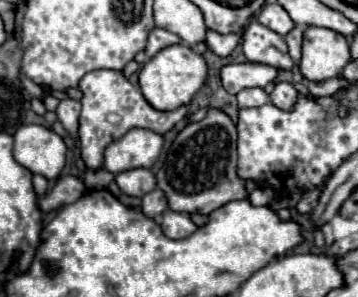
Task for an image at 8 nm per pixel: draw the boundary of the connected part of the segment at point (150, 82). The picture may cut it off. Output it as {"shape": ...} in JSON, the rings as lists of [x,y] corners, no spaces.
{"shape":[[[178,43],[164,47],[158,51],[144,67],[140,69],[140,89],[146,101],[158,109],[158,111],[172,111],[178,109],[180,105],[188,105],[196,91],[204,85],[206,81],[206,61],[200,53],[192,51],[190,47]]]}

